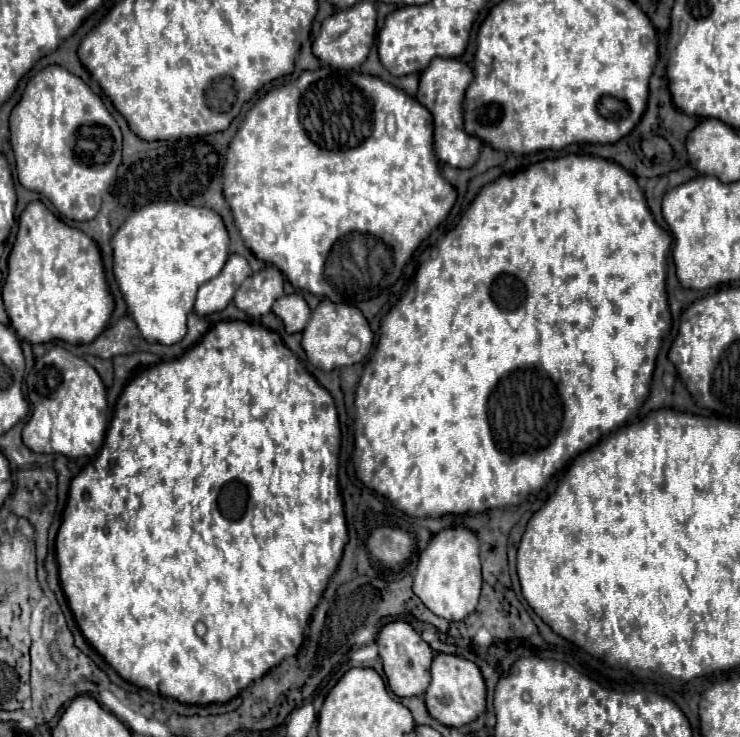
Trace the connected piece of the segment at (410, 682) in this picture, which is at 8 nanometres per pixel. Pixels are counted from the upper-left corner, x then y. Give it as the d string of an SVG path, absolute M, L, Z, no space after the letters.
M404 620L388 622L378 632L376 644L378 644L378 652L384 664L384 674L390 690L400 698L422 696L430 684L430 664L434 658L434 650L422 640L422 636L412 628L412 624Z

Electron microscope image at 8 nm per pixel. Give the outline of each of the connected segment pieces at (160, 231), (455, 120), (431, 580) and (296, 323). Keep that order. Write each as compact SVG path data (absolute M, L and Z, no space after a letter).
M152 202L134 212L112 236L114 276L128 304L130 316L136 320L148 342L176 344L186 334L186 316L194 308L198 288L214 278L228 260L228 232L222 216L204 206L178 202Z
M434 58L430 62L430 66L420 74L420 88L416 94L416 100L430 110L432 120L434 120L436 156L442 162L456 166L456 168L470 168L476 162L476 158L480 154L480 146L482 146L482 142L476 136L472 136L464 130L462 100L464 100L464 92L466 92L470 80L472 80L472 70L462 60Z
M454 526L434 534L428 546L420 552L418 568L414 574L414 586L412 586L414 594L436 616L446 620L464 620L470 612L474 612L480 598L482 572L480 572L478 552L480 544L470 528Z
M286 294L274 302L274 314L282 318L286 332L302 332L310 318L310 306L300 294Z

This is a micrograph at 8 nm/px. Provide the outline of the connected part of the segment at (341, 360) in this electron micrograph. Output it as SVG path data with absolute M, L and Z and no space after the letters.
M324 298L318 308L312 312L308 326L302 332L302 348L306 350L308 360L320 370L334 370L340 366L360 363L368 356L372 348L374 334L364 318L364 314L350 304L334 304Z

